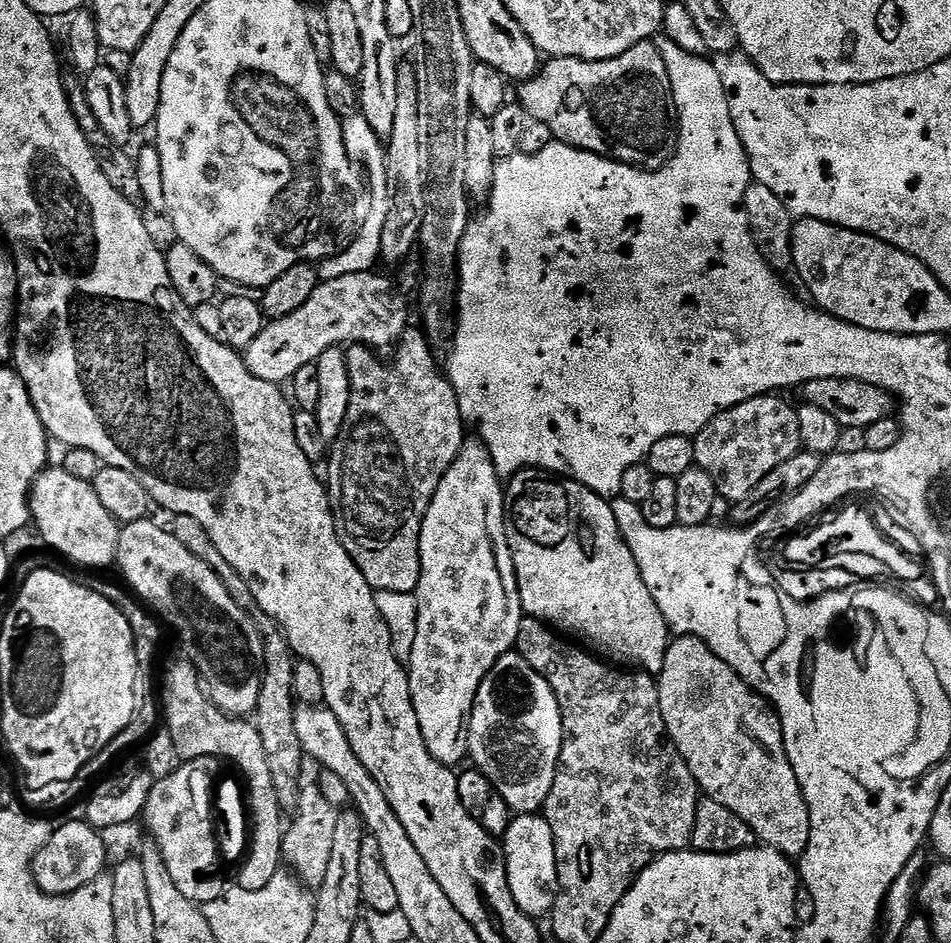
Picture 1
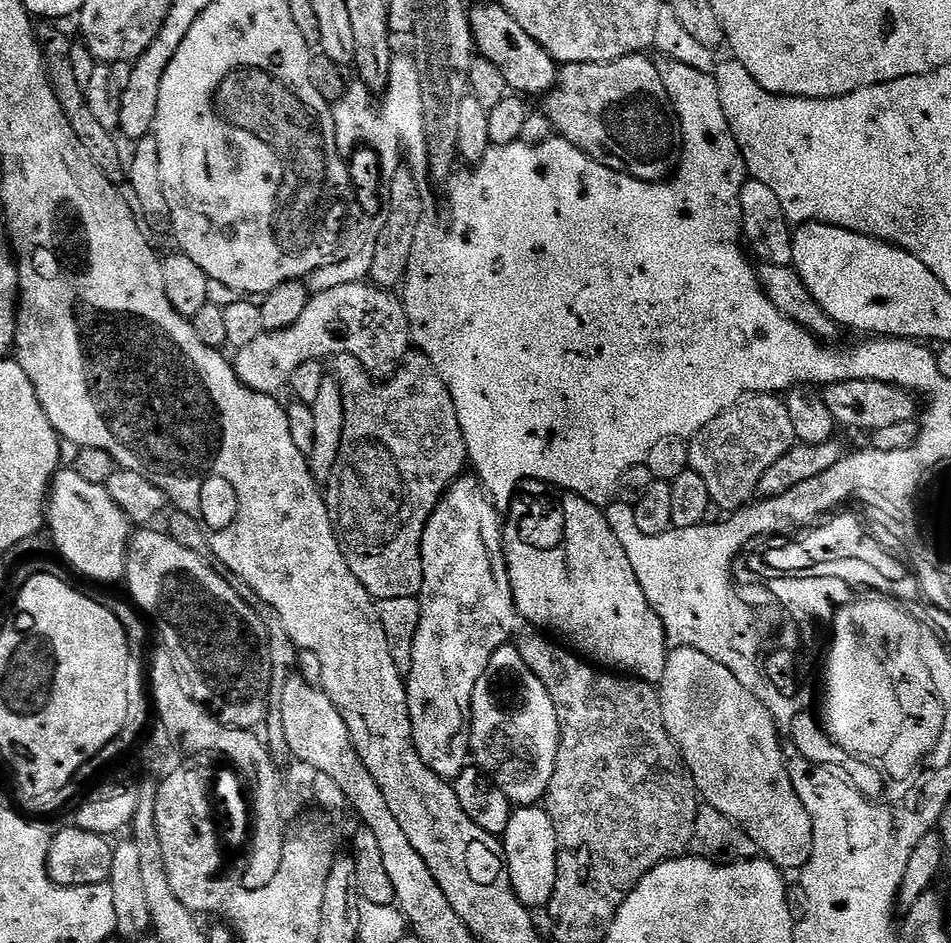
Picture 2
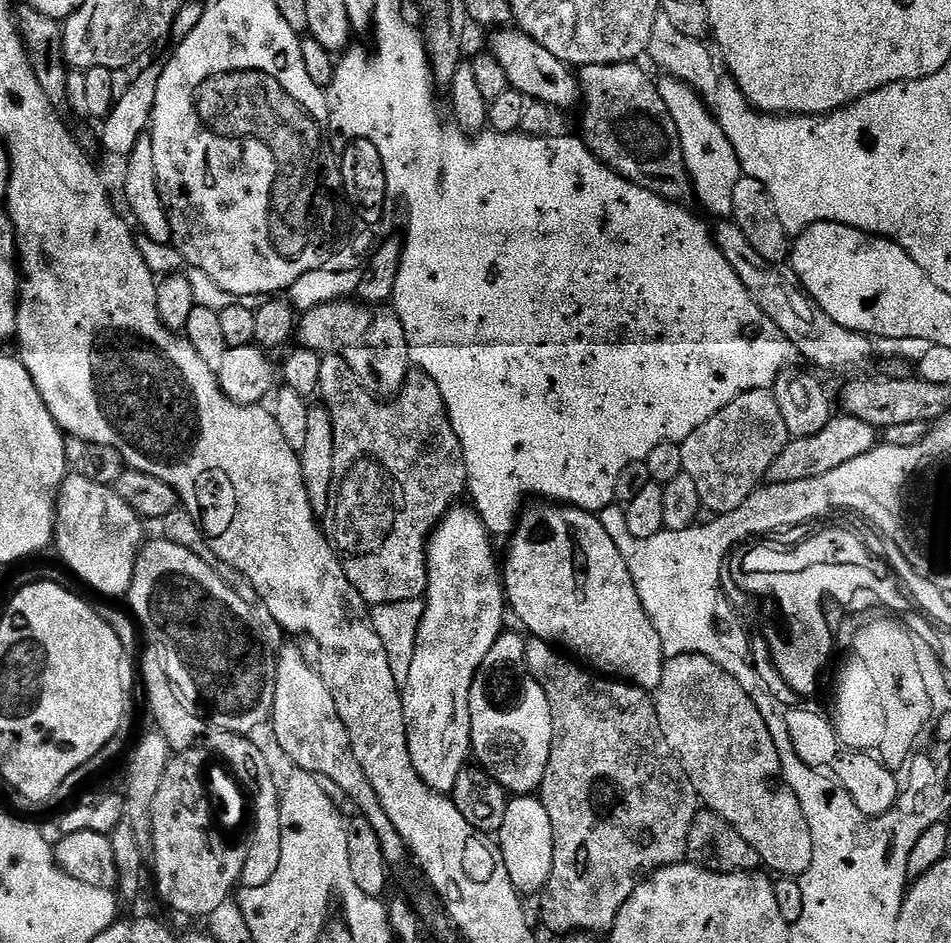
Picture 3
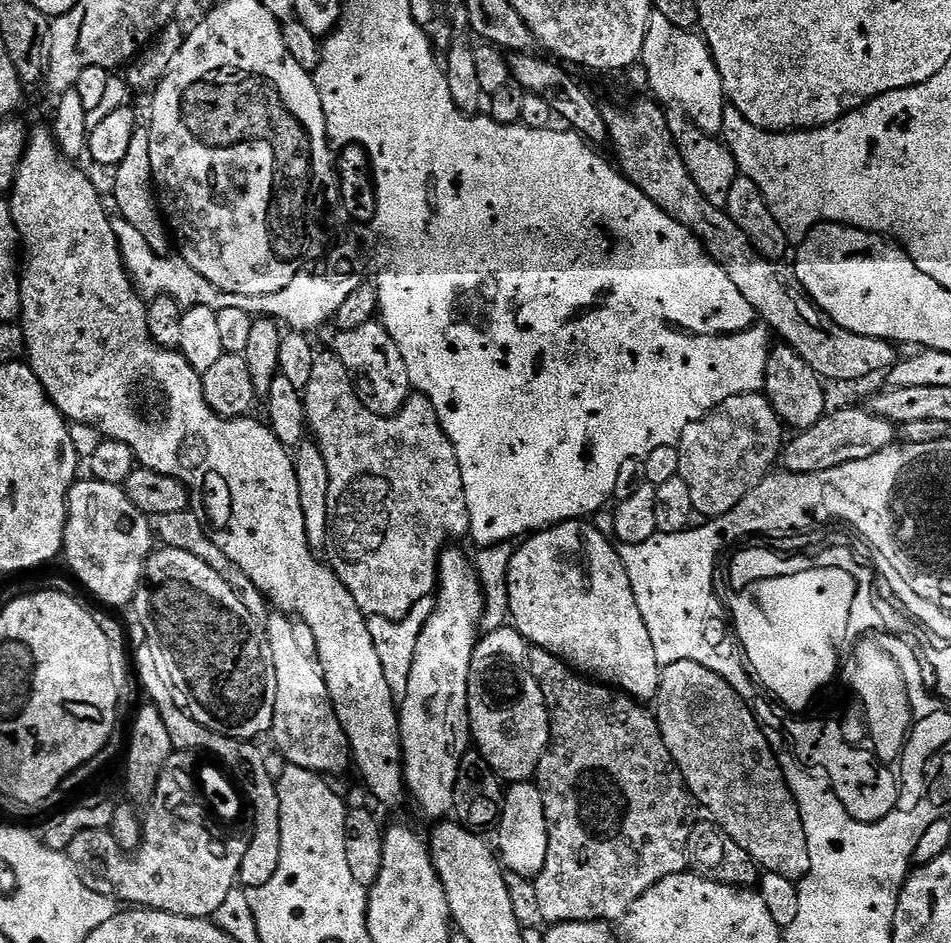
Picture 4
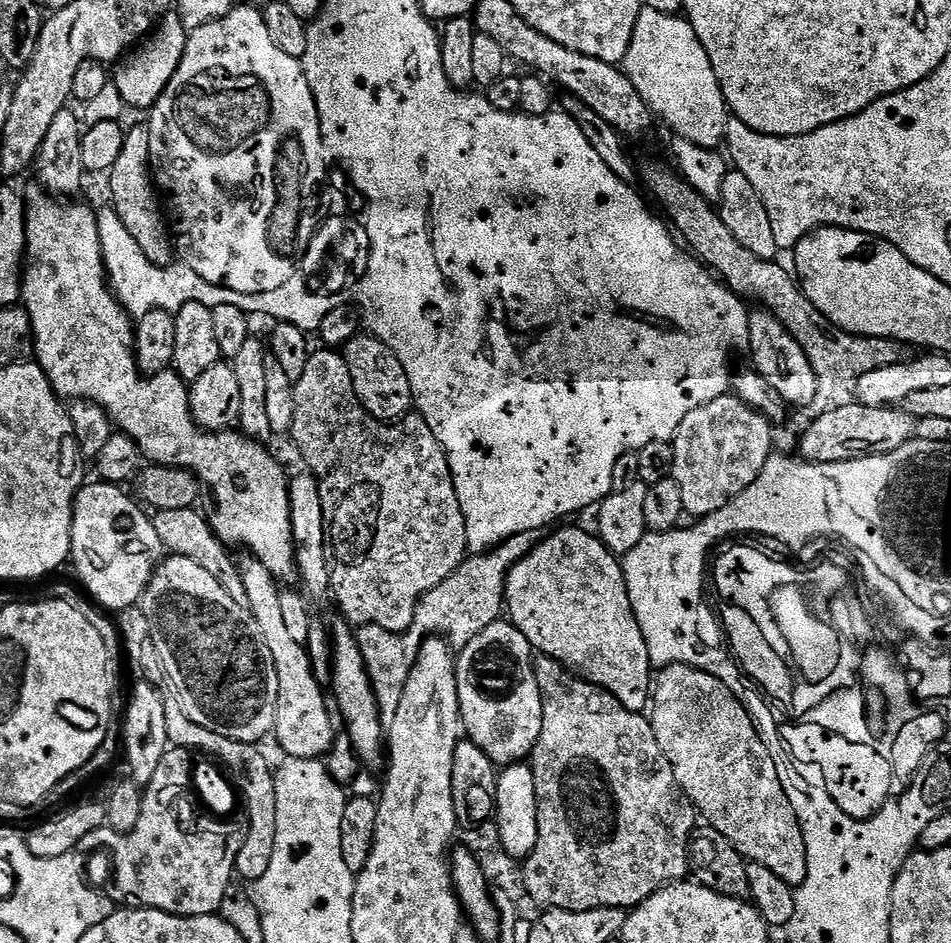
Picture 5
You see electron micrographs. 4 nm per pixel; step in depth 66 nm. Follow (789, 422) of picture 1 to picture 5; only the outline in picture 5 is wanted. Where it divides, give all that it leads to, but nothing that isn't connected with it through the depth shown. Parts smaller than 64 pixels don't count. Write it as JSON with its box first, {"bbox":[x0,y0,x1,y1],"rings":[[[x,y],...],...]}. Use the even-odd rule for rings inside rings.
{"bbox":[670,394,774,518],"rings":[[[735,394],[718,398],[682,418],[682,426],[670,441],[674,450],[671,479],[682,490],[689,517],[703,518],[722,510],[764,473],[766,462],[774,456],[772,428],[773,421]]]}

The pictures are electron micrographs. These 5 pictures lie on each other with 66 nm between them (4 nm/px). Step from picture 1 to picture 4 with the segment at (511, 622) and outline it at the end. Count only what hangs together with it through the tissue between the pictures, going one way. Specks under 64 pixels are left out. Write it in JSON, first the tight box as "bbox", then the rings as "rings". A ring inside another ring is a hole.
{"bbox":[398,546,486,818],"rings":[[[448,546],[445,547],[444,551],[440,554],[440,570],[438,573],[438,591],[435,593],[434,599],[436,601],[436,609],[430,614],[430,618],[426,622],[426,626],[422,630],[422,634],[418,634],[418,646],[414,646],[414,666],[410,666],[410,682],[406,686],[406,694],[399,701],[398,711],[400,714],[400,751],[402,753],[402,759],[404,762],[404,782],[406,785],[406,792],[409,797],[413,796],[416,799],[416,804],[421,808],[422,811],[425,812],[428,816],[440,816],[436,818],[444,818],[444,816],[453,811],[452,807],[452,799],[454,798],[454,786],[456,785],[456,779],[458,778],[458,766],[462,762],[462,758],[465,756],[467,752],[470,750],[470,725],[468,723],[468,683],[470,682],[470,662],[472,661],[472,655],[474,654],[474,650],[476,649],[476,641],[482,632],[482,621],[484,619],[484,609],[486,607],[484,602],[484,588],[480,585],[480,575],[476,572],[476,565],[470,559],[470,556],[467,556],[466,553],[463,552],[460,548],[452,548],[456,546]]]}

